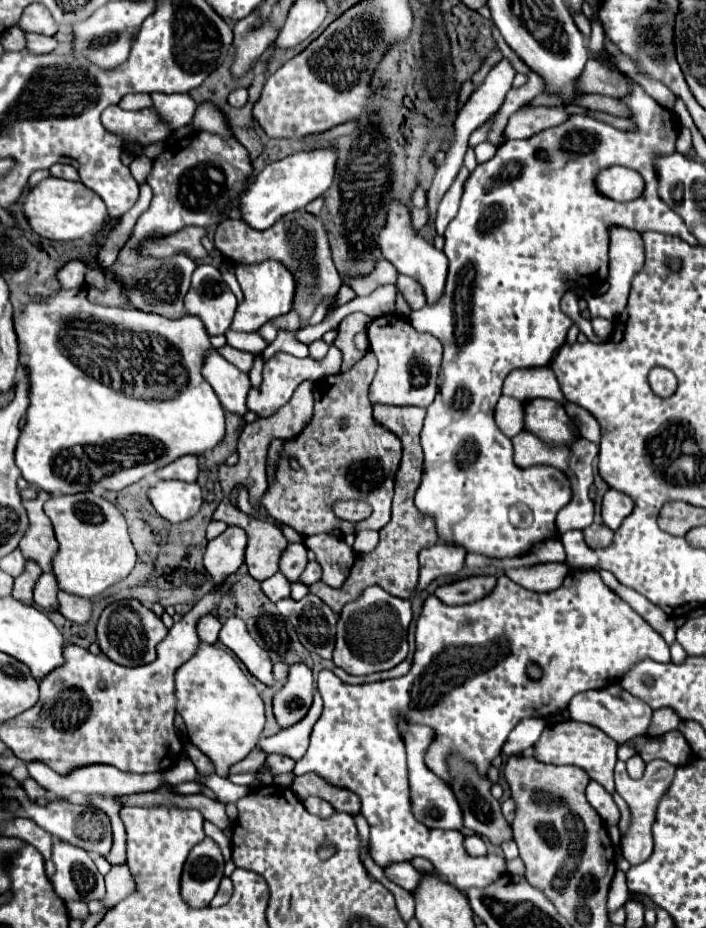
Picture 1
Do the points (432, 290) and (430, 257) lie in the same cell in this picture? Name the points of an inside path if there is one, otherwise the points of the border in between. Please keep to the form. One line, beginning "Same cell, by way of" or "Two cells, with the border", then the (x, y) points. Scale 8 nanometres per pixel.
Same cell, by way of (436, 279)

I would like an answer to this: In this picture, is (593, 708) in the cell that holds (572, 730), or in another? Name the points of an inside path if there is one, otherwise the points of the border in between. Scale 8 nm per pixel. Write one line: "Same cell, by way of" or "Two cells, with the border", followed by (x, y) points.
Two cells, with the border (570, 720), (598, 727), (620, 746)

